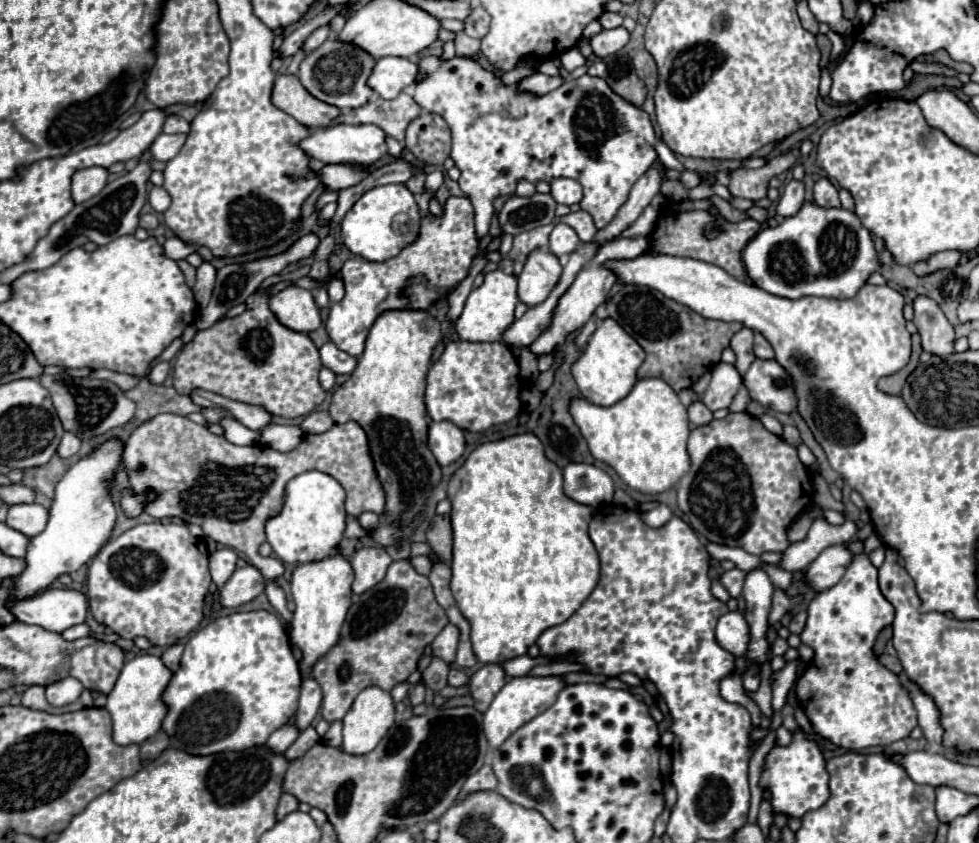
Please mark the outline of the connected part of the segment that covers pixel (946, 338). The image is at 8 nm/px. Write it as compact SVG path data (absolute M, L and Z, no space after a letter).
M917 295L913 299L913 309L915 309L913 323L917 325L917 331L921 335L923 349L933 355L953 353L955 341L953 325L947 321L941 307L931 297Z

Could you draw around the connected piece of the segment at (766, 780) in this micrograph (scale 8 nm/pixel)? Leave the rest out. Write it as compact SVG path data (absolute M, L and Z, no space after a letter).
M799 729L793 733L789 745L775 745L767 757L765 767L759 777L759 787L771 795L773 813L783 813L787 817L803 817L809 811L819 809L829 799L829 773L825 769L825 757L819 745L805 737Z

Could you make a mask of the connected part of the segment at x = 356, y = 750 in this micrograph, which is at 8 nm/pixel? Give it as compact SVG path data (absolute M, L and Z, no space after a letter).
M367 687L363 689L347 715L343 717L343 745L341 749L351 755L365 755L377 747L377 743L385 737L389 727L395 723L395 703L389 691L381 687Z

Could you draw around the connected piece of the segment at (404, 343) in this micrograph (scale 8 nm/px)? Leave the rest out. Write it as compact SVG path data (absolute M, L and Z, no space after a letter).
M389 311L371 327L365 351L351 377L333 391L329 413L335 423L355 421L363 427L377 479L385 491L383 517L409 531L425 509L431 491L443 479L441 467L427 445L425 387L431 355L441 341L441 325L431 313Z

